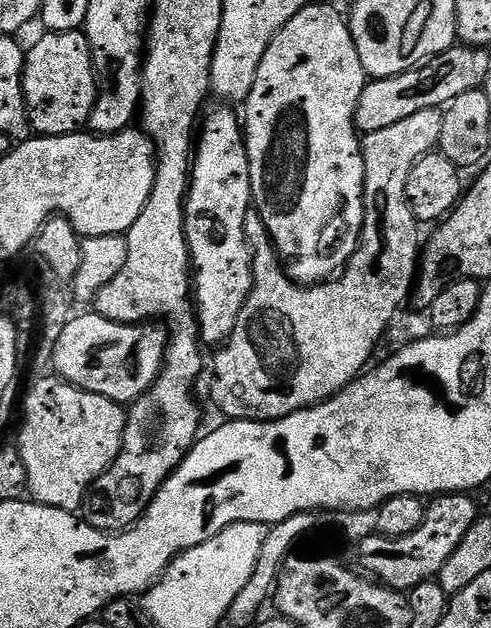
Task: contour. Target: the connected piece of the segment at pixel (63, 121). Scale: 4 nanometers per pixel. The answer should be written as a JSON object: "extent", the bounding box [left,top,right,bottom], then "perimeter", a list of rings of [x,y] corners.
{"extent":[25,32,99,137],"perimeter":[[[46,32],[33,46],[28,46],[25,55],[25,106],[29,109],[29,123],[32,132],[46,137],[62,137],[65,133],[76,133],[82,127],[88,126],[89,116],[97,98],[99,82],[93,71],[93,60],[89,50],[89,40],[84,32],[50,33]]]}

